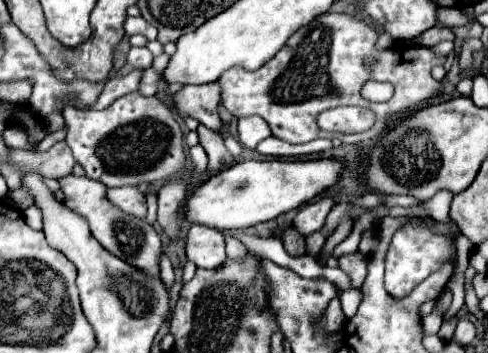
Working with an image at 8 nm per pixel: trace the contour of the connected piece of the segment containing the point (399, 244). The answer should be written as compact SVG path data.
M409 224L393 234L385 256L385 290L393 298L405 298L417 284L421 284L429 274L433 274L441 264L455 264L455 248L447 238L439 238L425 224Z

